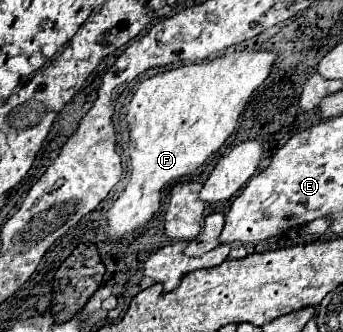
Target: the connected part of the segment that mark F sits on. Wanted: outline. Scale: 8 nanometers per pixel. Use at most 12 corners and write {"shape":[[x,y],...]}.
{"shape":[[276,53],[158,73],[128,105],[114,239],[236,129]]}

